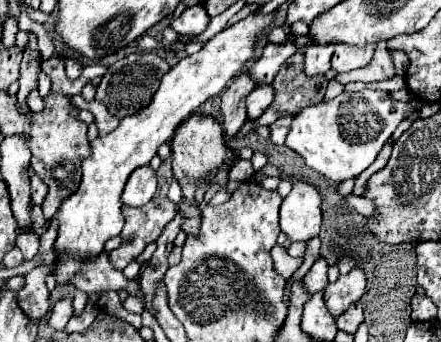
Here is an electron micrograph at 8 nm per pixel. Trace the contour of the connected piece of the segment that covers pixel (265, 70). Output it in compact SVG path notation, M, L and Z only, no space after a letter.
M286 29L288 33L288 39L286 43L266 43L264 45L264 51L262 55L256 59L256 63L250 67L250 75L252 79L256 79L258 83L272 83L272 79L276 77L280 65L292 57L298 49L294 45L294 35L292 35L292 29Z

